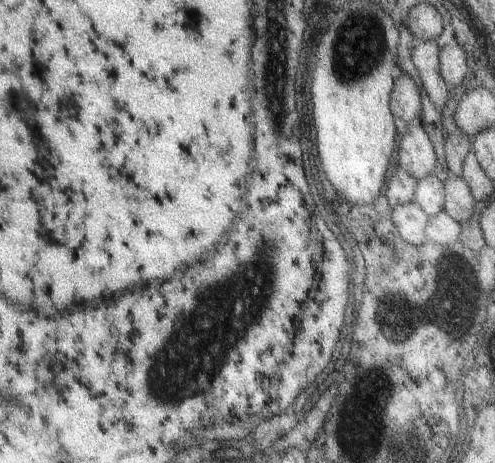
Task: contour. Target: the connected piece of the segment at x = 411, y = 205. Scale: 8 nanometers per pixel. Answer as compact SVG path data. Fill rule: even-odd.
M414 201L393 207L391 210L391 222L407 244L423 244L423 228L425 228L428 216L416 205Z

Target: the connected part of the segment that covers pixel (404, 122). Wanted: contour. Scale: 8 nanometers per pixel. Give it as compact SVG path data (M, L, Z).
M401 73L393 79L388 107L398 133L419 118L421 104L417 85L406 74Z

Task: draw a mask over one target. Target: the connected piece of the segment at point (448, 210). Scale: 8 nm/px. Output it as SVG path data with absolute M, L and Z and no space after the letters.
M451 175L442 182L442 188L445 214L455 222L465 222L473 214L476 203L465 181L461 177Z

